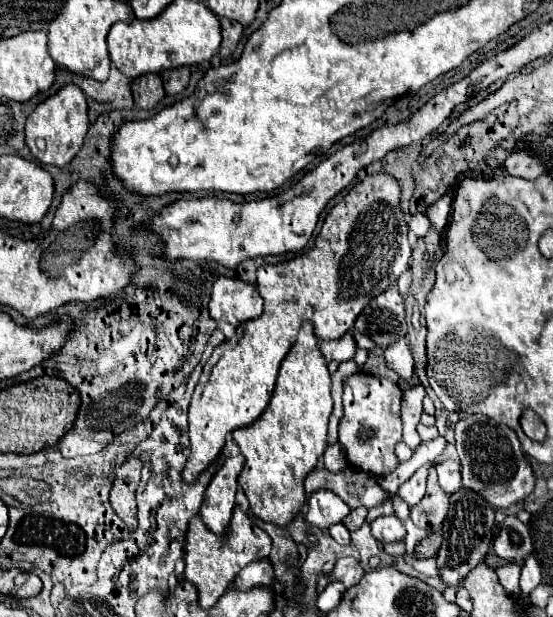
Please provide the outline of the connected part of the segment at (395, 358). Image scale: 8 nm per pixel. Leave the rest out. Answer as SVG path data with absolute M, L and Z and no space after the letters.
M397 340L395 344L391 344L385 352L383 352L385 364L387 368L395 370L403 380L411 378L413 374L413 356L409 352L409 346L405 340Z

